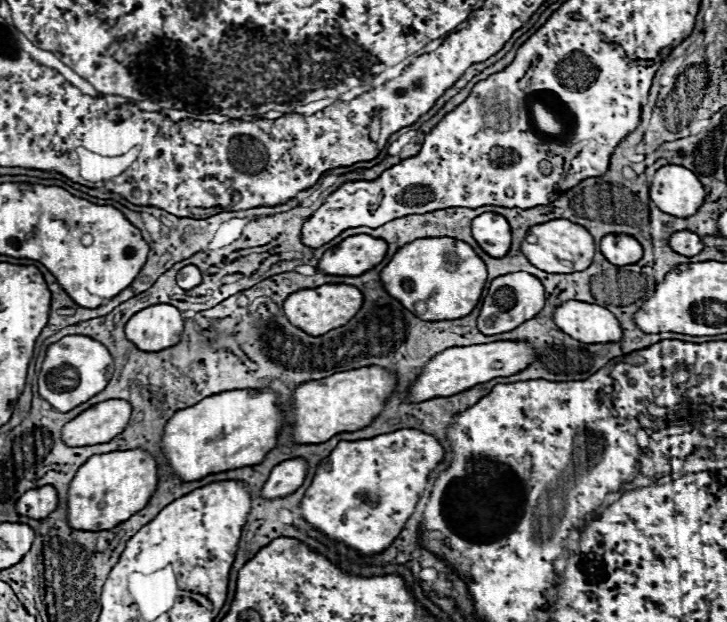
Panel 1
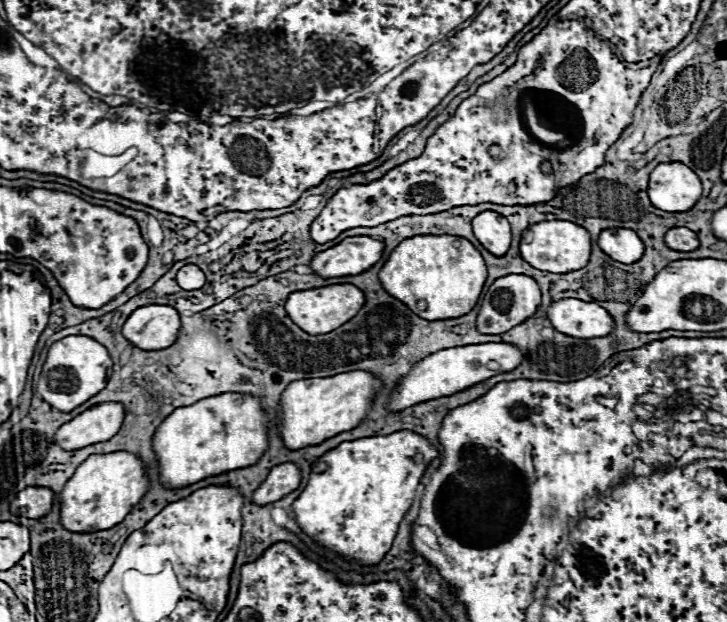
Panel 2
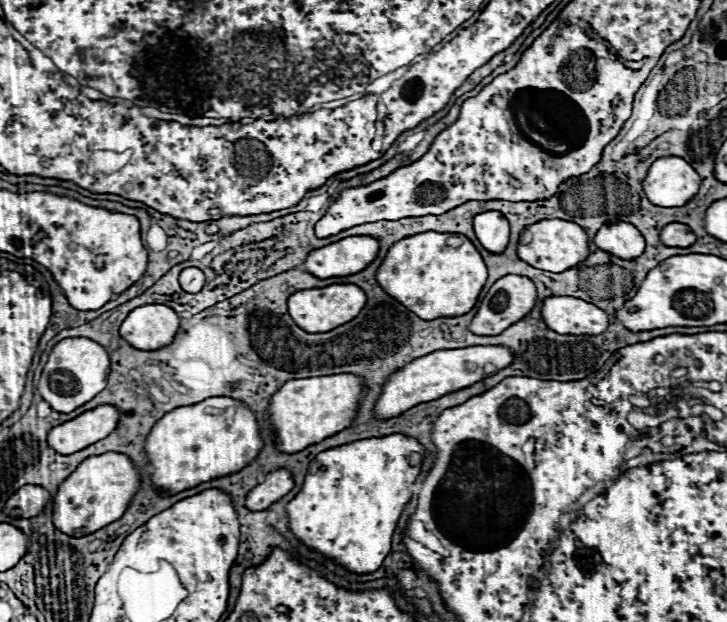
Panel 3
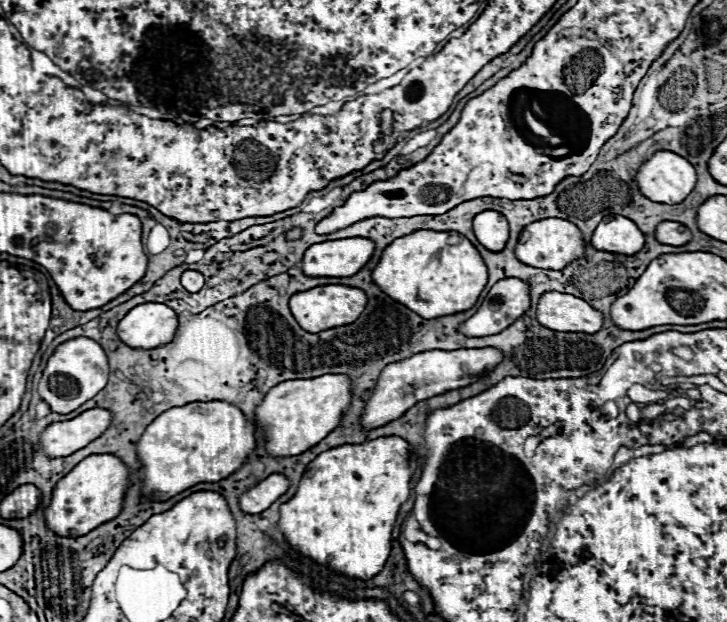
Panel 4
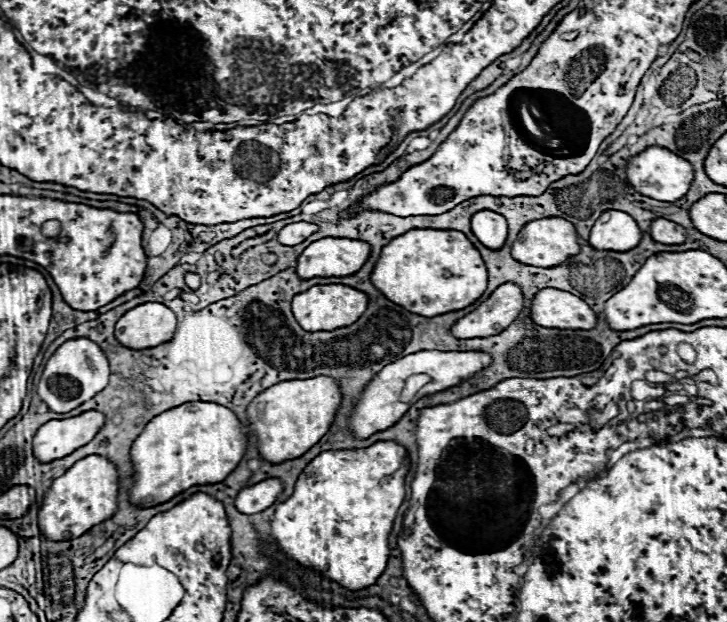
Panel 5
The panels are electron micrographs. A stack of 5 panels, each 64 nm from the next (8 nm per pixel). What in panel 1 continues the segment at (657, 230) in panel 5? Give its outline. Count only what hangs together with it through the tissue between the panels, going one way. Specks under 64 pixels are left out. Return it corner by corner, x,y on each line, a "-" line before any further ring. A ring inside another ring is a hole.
682,230
682,232
674,232
670,236
670,246
674,252
682,254
682,256
694,256
694,254
700,254
704,244
700,240
698,234
694,232
688,232
688,230

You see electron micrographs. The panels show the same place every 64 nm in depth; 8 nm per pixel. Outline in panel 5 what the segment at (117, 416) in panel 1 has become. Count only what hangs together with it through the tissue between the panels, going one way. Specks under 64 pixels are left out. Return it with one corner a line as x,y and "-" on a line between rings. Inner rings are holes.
82,412
66,420
50,420
34,436
34,454
40,462
52,462
72,454
76,448
88,444
104,426
102,412

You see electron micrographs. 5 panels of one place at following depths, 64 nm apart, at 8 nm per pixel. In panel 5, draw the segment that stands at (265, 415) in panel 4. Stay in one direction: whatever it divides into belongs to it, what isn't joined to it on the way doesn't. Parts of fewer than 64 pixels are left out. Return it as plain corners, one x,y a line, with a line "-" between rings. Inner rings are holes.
330,376
278,382
256,396
248,406
248,418
256,436
256,446
264,460
272,464
294,460
318,444
320,438
330,430
340,402
342,394
338,380

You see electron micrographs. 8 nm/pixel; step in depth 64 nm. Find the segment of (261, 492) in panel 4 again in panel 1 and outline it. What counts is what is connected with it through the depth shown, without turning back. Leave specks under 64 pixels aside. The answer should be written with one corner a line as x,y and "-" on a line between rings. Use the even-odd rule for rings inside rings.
304,458
284,460
284,464
278,464
272,470
268,482
262,488
262,496
266,500
274,500
274,498
282,498
296,492
304,484
306,472
308,472
308,464

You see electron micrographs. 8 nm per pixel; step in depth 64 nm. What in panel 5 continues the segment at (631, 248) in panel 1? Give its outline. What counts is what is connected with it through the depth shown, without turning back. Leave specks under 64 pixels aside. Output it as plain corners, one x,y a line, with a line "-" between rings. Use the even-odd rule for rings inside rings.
608,210
594,224
588,242
596,250
628,252
628,248
636,248
640,240
642,240
642,230
632,220
632,216
618,210

